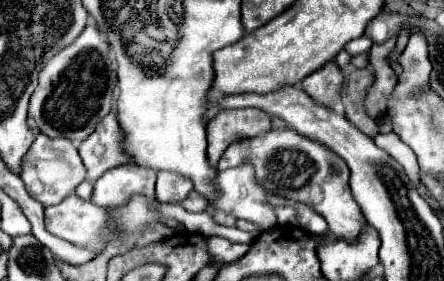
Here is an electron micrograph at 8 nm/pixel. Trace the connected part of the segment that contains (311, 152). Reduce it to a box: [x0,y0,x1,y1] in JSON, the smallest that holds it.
[217,129,365,239]

